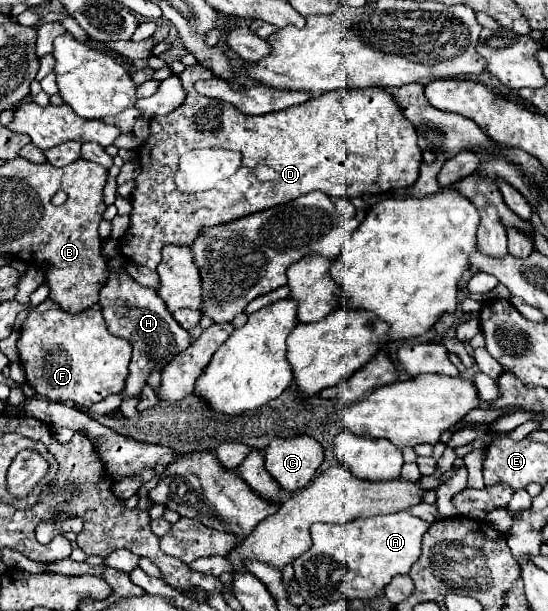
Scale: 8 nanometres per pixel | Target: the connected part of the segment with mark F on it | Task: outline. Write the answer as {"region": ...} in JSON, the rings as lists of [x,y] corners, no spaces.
{"region":[[[51,299],[43,301],[21,323],[17,349],[27,383],[49,401],[73,401],[89,407],[113,393],[121,393],[129,375],[131,343],[107,331],[97,303],[89,311],[71,315]]]}

